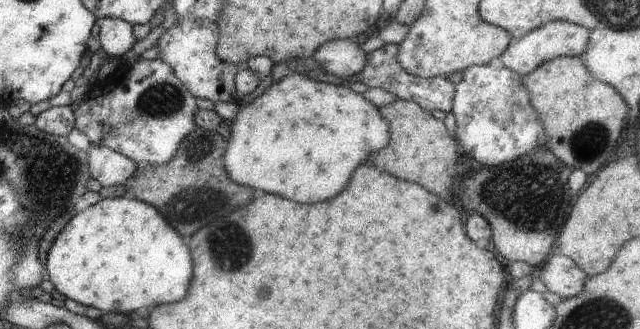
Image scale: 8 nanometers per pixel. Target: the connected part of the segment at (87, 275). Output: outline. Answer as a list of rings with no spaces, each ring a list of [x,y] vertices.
[[[129,195],[84,205],[54,241],[47,267],[48,278],[64,295],[110,313],[144,312],[160,304],[179,302],[186,297],[192,279],[192,255],[186,241],[154,205]]]

